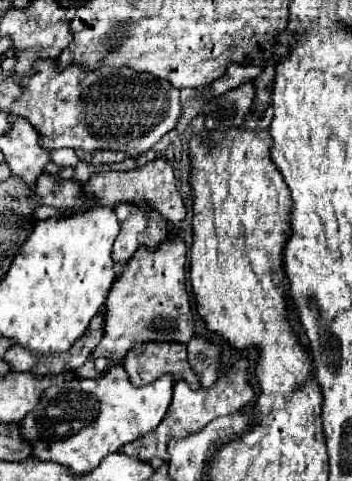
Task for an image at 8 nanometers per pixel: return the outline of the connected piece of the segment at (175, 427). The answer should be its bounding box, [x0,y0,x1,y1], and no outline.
[124,359,254,461]

